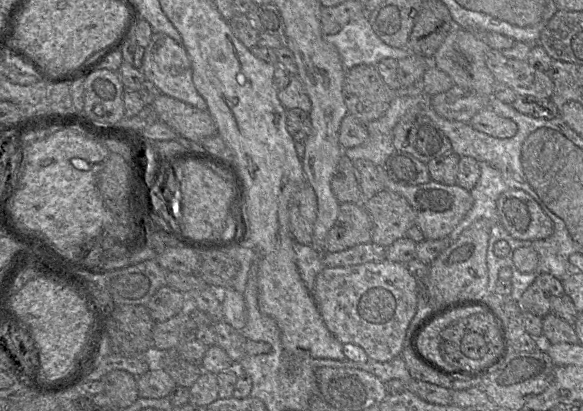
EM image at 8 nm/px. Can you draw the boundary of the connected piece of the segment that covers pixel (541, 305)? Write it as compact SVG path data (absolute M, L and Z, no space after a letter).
M542 273L523 292L518 303L523 312L543 318L551 312L552 301L563 294L562 281L551 274Z

